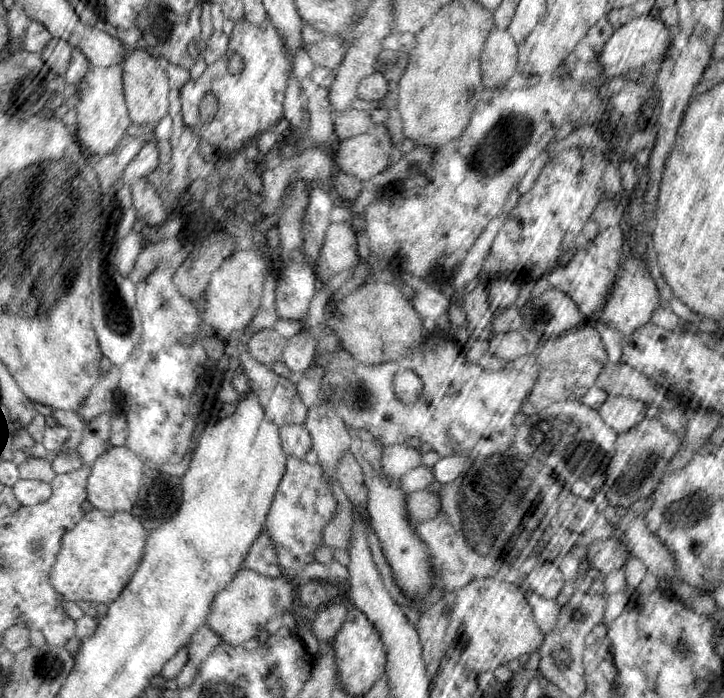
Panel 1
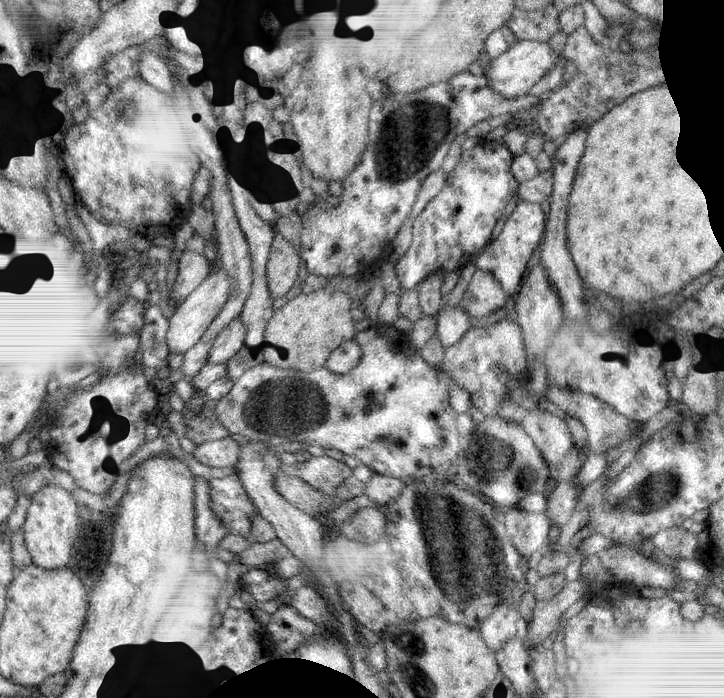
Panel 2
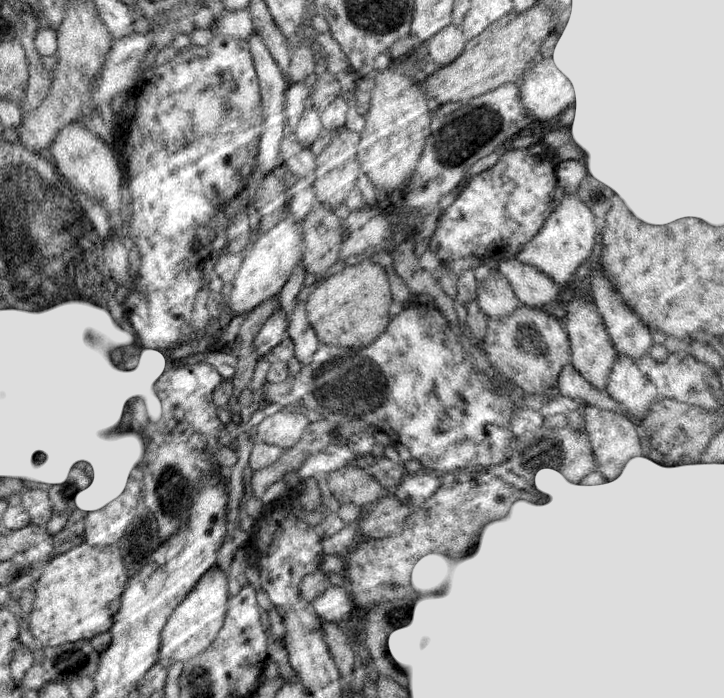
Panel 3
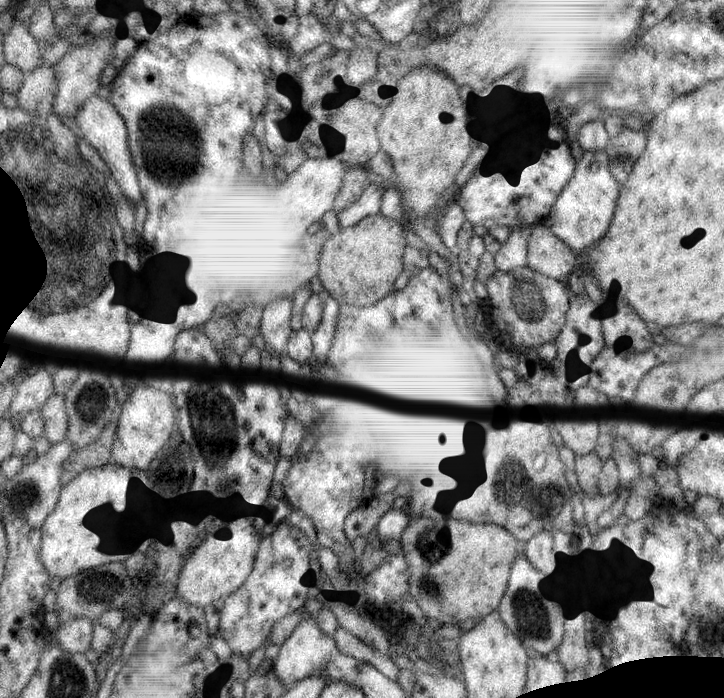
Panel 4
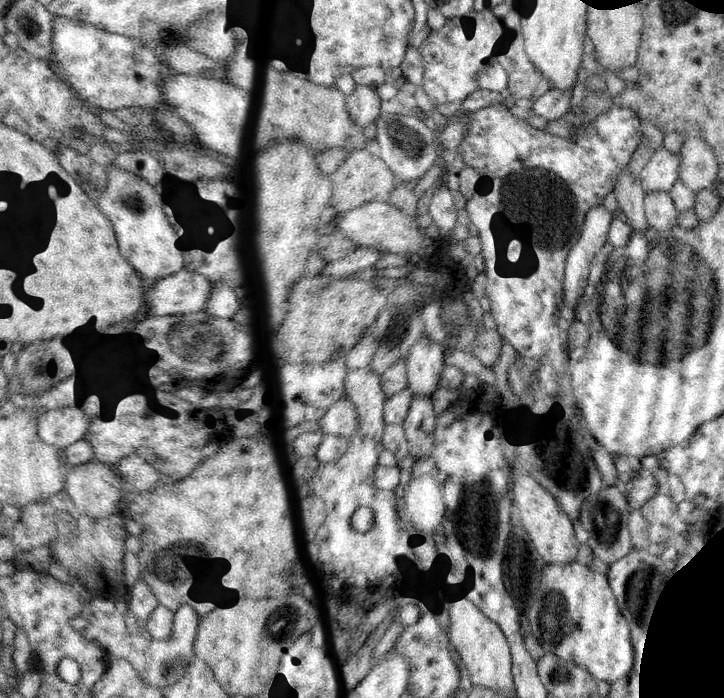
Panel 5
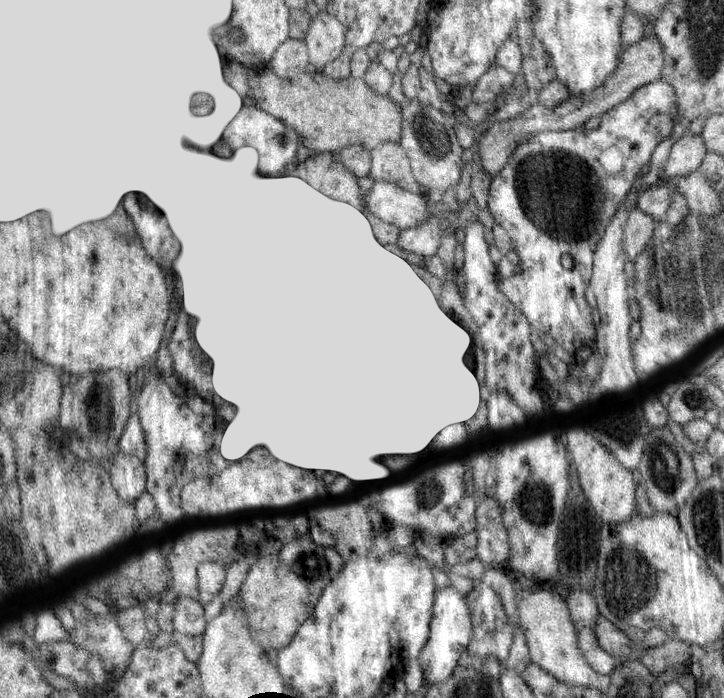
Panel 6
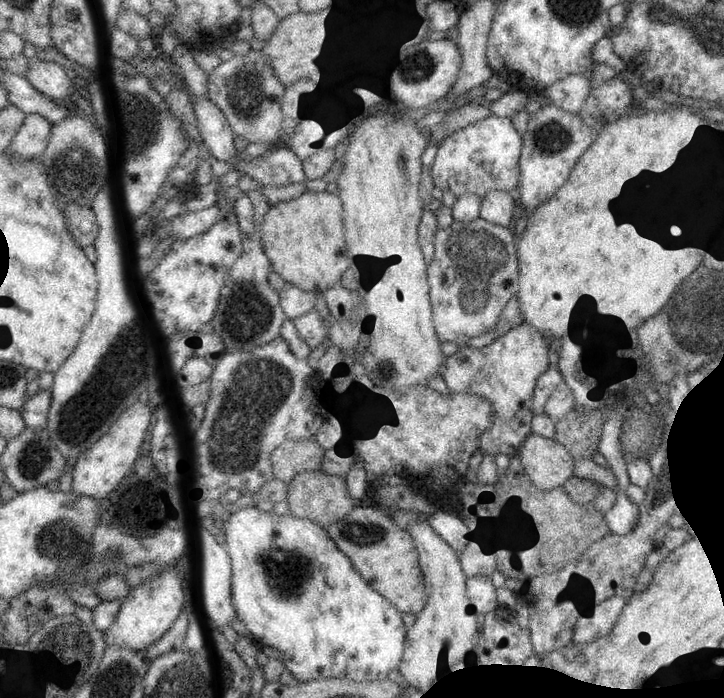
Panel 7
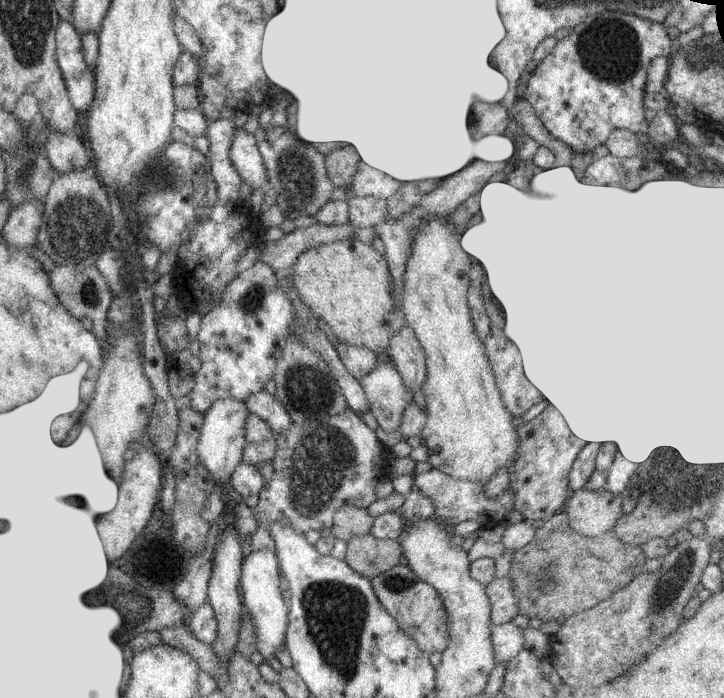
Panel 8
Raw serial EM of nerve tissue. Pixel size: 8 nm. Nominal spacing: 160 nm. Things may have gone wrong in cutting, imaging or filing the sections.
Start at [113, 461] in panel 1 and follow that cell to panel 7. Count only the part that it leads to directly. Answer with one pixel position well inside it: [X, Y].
[97, 470]

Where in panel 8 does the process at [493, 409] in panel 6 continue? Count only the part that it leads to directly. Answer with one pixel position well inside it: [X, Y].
[222, 443]

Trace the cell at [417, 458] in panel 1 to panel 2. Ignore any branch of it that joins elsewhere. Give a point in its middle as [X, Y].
[321, 474]

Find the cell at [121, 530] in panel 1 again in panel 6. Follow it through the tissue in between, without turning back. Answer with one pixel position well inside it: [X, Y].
[646, 581]

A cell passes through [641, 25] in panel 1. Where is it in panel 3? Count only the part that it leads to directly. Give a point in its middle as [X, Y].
[554, 84]

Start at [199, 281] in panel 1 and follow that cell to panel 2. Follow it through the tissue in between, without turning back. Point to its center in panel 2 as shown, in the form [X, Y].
[193, 269]

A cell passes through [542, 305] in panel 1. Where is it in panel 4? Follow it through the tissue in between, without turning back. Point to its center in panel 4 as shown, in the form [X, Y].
[549, 256]

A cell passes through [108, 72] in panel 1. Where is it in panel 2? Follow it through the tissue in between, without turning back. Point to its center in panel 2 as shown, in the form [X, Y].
[27, 214]

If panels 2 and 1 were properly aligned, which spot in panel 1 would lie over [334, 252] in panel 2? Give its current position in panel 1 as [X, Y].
[402, 238]

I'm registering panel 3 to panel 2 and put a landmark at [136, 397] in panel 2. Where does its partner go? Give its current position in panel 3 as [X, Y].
[199, 377]

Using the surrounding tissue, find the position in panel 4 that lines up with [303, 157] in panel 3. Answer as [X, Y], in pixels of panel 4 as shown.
[320, 118]

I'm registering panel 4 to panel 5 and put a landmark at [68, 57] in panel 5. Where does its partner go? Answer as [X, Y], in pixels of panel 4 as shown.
[633, 20]

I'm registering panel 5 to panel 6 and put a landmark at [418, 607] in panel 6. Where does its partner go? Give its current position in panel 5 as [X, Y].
[356, 652]

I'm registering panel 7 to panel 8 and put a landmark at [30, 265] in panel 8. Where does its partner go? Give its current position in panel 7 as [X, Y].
[29, 198]

